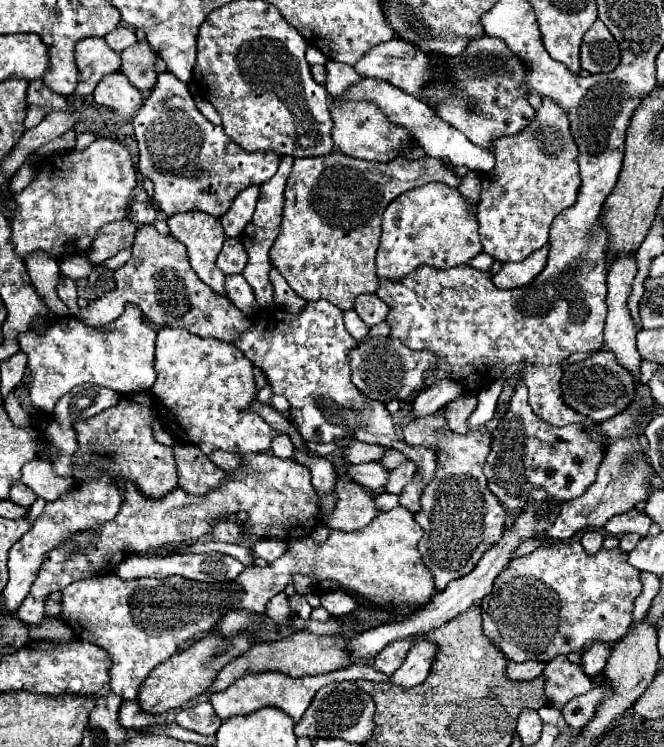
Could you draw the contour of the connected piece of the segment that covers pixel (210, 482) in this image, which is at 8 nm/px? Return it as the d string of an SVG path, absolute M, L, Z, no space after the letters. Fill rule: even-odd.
M176 442L174 458L178 468L178 486L188 494L206 494L220 486L224 470L216 468L208 456L194 444Z

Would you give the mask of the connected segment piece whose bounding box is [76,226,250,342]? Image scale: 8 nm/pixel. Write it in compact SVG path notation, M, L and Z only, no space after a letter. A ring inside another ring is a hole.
M140 226L136 240L132 244L132 258L114 272L118 284L116 292L104 294L92 300L86 308L80 308L78 320L86 326L104 326L116 320L126 302L136 304L142 314L156 326L180 326L202 338L218 338L224 342L234 342L240 332L250 326L250 316L240 312L228 298L218 296L208 288L188 264L188 254L184 244L172 234L158 234L154 226Z

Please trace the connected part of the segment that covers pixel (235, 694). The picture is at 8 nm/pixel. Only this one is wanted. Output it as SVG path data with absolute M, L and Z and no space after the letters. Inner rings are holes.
M352 664L348 668L330 672L330 674L320 674L320 676L304 676L304 678L290 678L286 674L280 672L260 672L260 674L246 674L244 678L236 680L232 686L228 686L222 692L214 692L210 694L210 704L216 710L216 714L226 720L232 716L240 716L240 714L250 714L258 708L264 706L276 706L280 710L284 710L290 718L294 718L296 722L302 718L302 714L306 712L306 708L310 706L314 694L330 684L330 682L344 682L344 680L374 680L374 682L386 682L388 676L382 672L376 672L372 666L364 666L364 664Z

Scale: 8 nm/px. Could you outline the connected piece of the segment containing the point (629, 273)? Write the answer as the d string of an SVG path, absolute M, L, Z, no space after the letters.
M618 256L616 262L610 266L608 270L608 276L606 276L606 284L608 284L608 296L606 296L606 304L608 304L608 318L606 318L606 328L604 328L604 344L606 348L616 356L618 364L624 366L632 376L634 376L634 382L636 382L636 396L634 400L640 398L638 394L638 388L640 388L640 354L636 350L636 326L634 326L634 320L632 320L632 314L628 310L628 296L632 292L632 278L636 274L636 260L634 256Z

